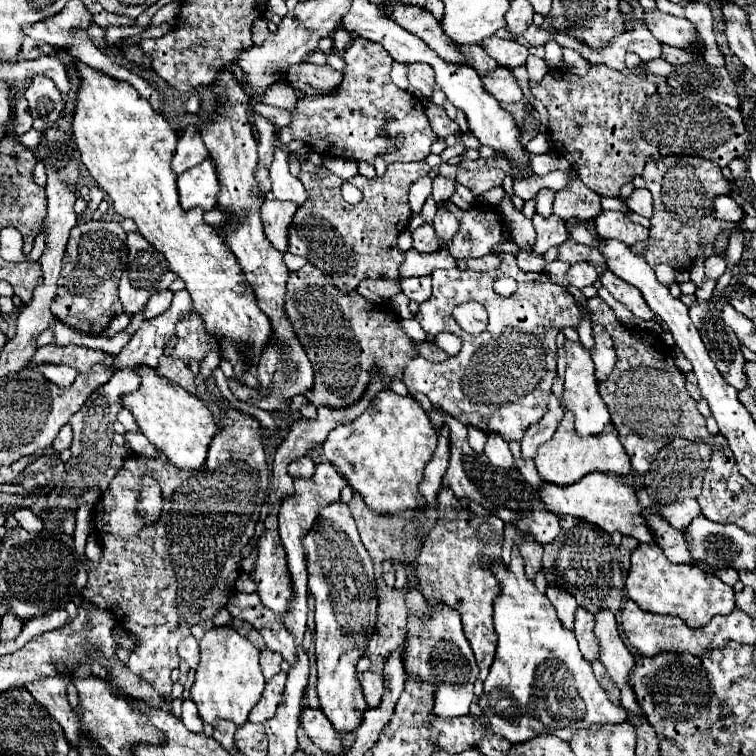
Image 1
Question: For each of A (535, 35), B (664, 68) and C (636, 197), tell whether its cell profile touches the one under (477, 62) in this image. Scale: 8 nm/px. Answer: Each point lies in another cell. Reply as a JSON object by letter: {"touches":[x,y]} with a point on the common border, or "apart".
{"A":"apart","B":"apart","C":"apart"}

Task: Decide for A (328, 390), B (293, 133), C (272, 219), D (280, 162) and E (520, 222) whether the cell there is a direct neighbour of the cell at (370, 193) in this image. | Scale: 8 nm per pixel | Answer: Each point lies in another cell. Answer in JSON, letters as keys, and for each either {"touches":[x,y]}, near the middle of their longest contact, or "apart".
{"A":{"touches":[332,277]},"B":{"touches":[405,162]},"C":{"touches":[288,227]},"D":{"touches":[305,190]},"E":"apart"}

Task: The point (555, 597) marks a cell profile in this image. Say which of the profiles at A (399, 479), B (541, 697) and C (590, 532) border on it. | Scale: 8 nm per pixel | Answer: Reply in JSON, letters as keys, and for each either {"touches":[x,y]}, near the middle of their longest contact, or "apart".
{"A":"apart","B":{"touches":[556,613]},"C":{"touches":[566,591]}}

